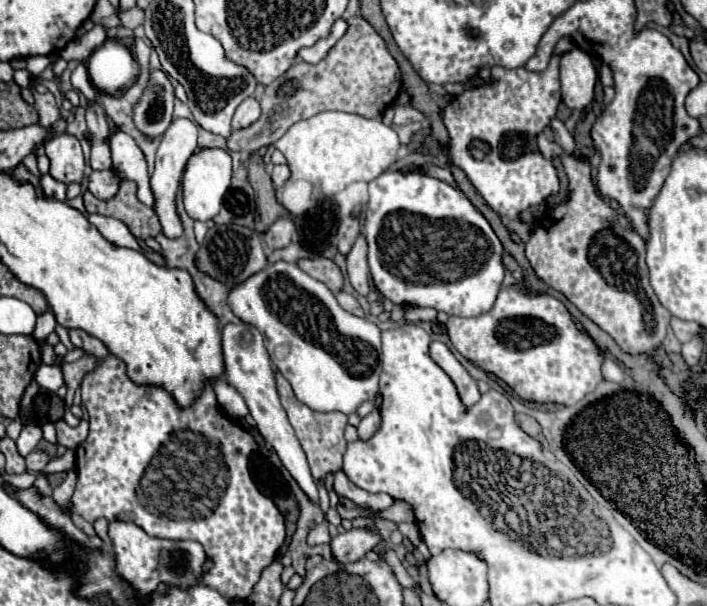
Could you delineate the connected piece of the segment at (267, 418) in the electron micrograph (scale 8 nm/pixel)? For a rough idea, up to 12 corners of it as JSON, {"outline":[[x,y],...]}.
{"outline":[[223,328],[225,378],[265,442],[317,504],[317,484],[279,402],[263,334]]}

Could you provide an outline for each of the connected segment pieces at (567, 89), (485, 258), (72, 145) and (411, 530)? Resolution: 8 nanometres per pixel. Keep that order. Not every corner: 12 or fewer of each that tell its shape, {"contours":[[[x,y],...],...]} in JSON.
{"contours":[[[571,50],[560,59],[562,102],[584,110],[598,79],[592,56]],[[369,182],[375,288],[451,316],[487,312],[503,246],[449,184]],[[75,136],[45,144],[49,176],[63,184],[83,180],[85,160]],[[401,522],[399,532],[419,546],[421,536],[415,524]]]}

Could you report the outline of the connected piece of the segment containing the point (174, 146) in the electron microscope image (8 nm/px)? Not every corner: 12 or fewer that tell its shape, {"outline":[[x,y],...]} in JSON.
{"outline":[[175,120],[157,150],[151,192],[161,232],[179,238],[175,208],[197,126]]}

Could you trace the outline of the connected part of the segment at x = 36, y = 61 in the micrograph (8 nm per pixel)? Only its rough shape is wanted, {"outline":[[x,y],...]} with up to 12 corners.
{"outline":[[51,56],[27,58],[27,70],[35,78],[51,64]]}

